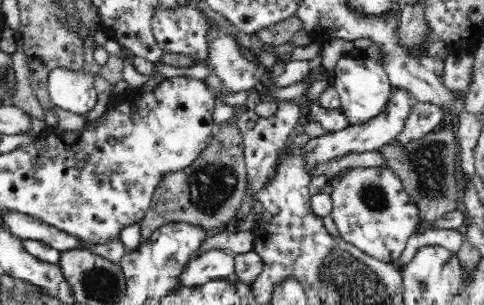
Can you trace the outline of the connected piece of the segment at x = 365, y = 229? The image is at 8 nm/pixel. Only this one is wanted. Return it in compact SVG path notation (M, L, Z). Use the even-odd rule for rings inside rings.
M386 166L353 168L337 181L332 181L331 218L337 226L339 236L345 242L361 249L361 252L395 264L405 250L409 237L423 224L419 208L405 192L402 181L397 179Z

